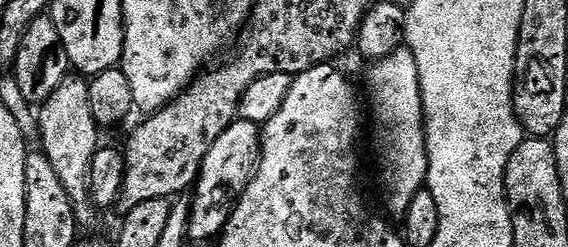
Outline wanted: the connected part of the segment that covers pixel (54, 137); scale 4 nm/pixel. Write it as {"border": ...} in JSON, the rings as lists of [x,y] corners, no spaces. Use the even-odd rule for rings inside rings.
{"border":[[[71,73],[52,93],[52,97],[37,108],[38,135],[42,138],[40,150],[52,161],[52,169],[60,177],[65,192],[74,206],[74,216],[78,219],[79,228],[86,229],[97,221],[99,208],[90,200],[90,174],[92,157],[98,152],[100,128],[96,117],[92,117],[90,84],[81,74]]]}

